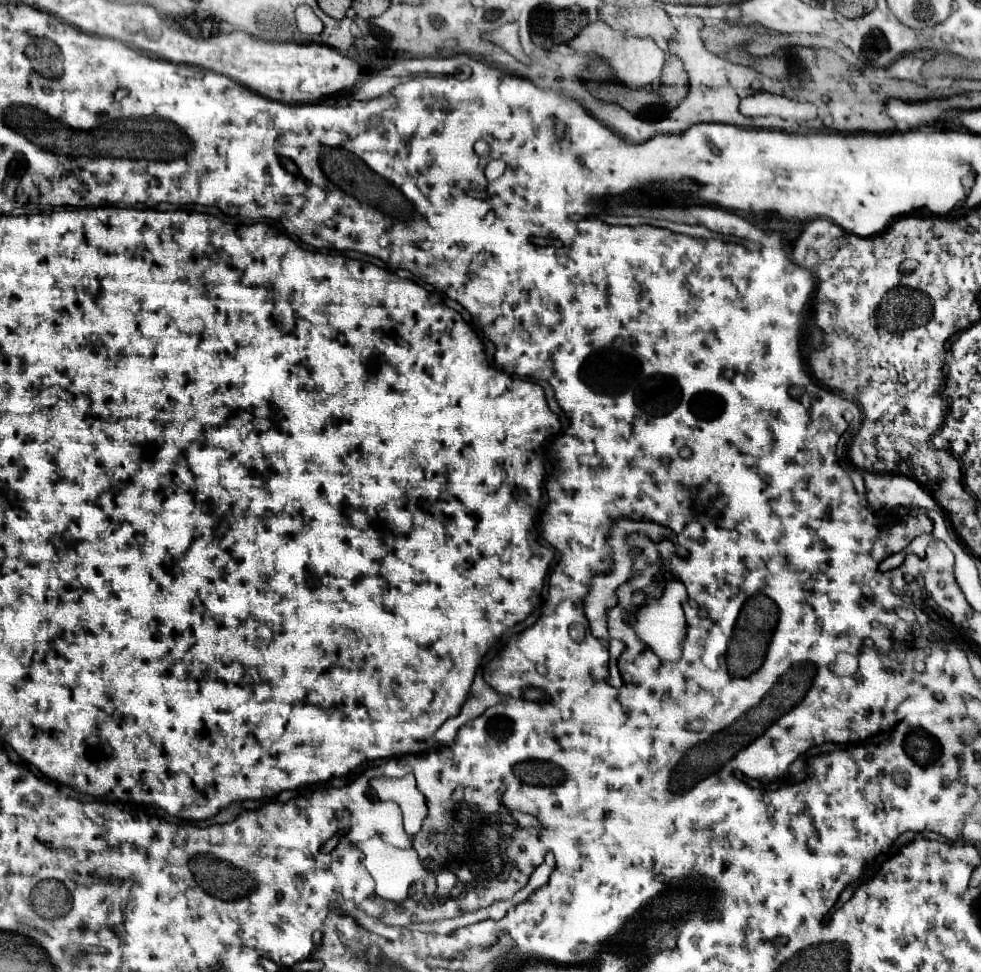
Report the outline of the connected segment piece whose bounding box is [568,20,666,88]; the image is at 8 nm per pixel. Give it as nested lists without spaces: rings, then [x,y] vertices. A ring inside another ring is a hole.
[[[600,20],[594,24],[588,24],[574,40],[568,42],[568,46],[574,48],[578,54],[590,54],[590,52],[598,54],[614,70],[616,80],[628,88],[644,88],[644,86],[656,84],[660,80],[664,58],[666,58],[664,50],[654,40],[624,36]]]

